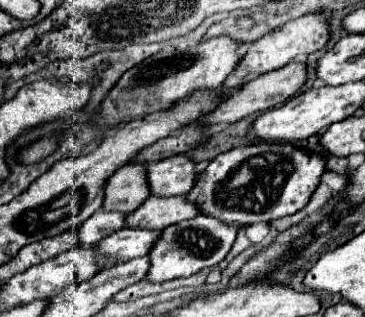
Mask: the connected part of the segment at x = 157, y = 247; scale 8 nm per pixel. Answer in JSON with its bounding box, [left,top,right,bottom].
[145,216,237,282]

